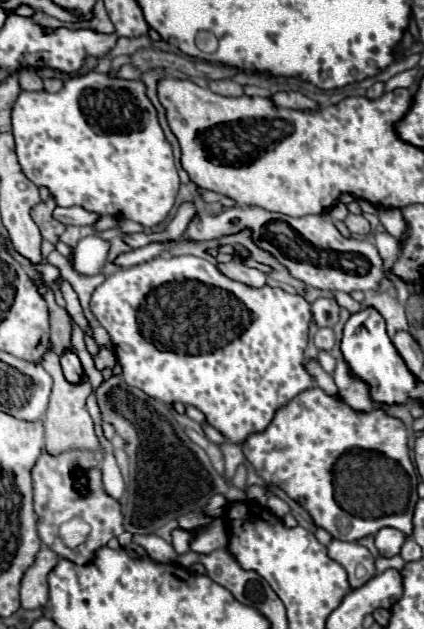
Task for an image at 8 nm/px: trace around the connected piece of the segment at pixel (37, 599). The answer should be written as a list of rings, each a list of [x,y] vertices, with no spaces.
[[[42,547],[34,565],[24,573],[20,585],[20,599],[24,609],[42,609],[48,605],[48,573],[58,565],[60,557],[48,547]]]

